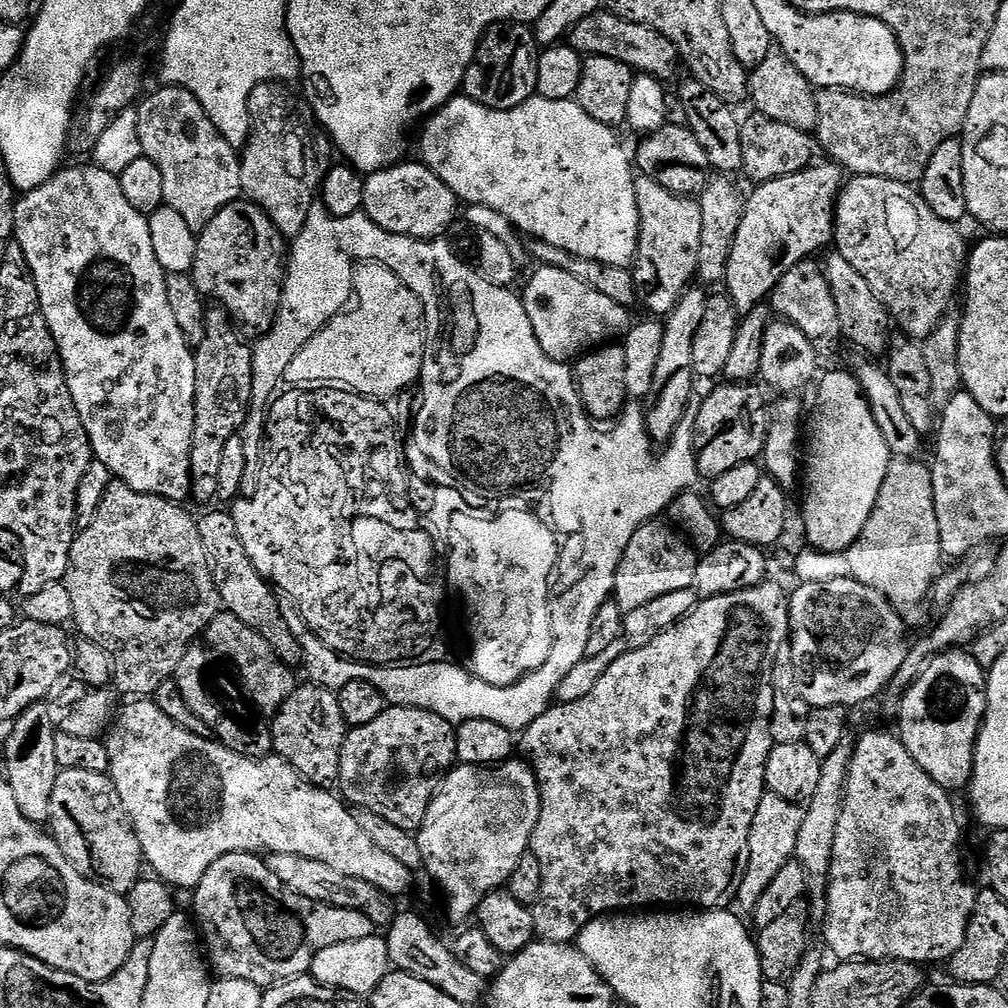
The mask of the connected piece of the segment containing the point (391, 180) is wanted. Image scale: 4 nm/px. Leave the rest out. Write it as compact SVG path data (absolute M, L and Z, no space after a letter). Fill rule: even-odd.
M401 162L390 168L367 173L362 211L378 226L382 226L382 230L395 236L415 240L439 240L456 216L456 196L450 186L442 182L438 173L431 172L423 162L408 163Z

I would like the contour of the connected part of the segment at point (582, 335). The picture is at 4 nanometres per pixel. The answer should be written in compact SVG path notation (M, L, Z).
M543 266L535 270L537 272L529 278L522 291L522 299L526 318L530 318L530 326L534 326L538 346L542 346L550 358L560 364L568 364L585 352L627 336L634 317L625 305L606 298L606 294L598 294L598 290L590 290L586 282L578 282L578 278L574 278L574 274L566 274L566 270Z

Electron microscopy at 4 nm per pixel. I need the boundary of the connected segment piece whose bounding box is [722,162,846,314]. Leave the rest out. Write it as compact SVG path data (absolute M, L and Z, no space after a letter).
M817 162L814 164L811 164L810 167L805 170L804 172L799 172L798 174L786 174L786 178L774 178L774 182L766 182L765 184L757 184L755 187L753 187L751 190L753 191L752 193L747 193L746 199L744 201L744 217L742 218L742 226L738 226L738 238L734 238L734 246L730 250L730 262L726 262L726 274L724 275L722 284L723 287L728 287L726 289L726 294L728 295L729 298L734 302L734 306L736 309L738 309L741 314L749 312L750 310L754 310L754 306L758 306L759 304L765 303L771 297L771 294L773 290L776 289L776 283L782 278L782 274L786 274L786 270L790 270L793 268L798 262L802 262L803 260L807 260L809 258L815 257L817 254L815 253L816 251L819 250L819 248L824 248L833 243L834 237L836 235L836 200L840 196L840 189L844 187L846 183L846 173L843 168L840 167L839 164L835 162Z

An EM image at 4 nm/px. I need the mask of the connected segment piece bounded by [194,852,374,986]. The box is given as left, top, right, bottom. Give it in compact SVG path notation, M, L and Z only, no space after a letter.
M235 852L218 858L218 862L208 867L202 882L196 885L194 895L194 920L207 959L224 978L238 978L261 986L283 984L285 980L303 977L311 969L314 958L320 951L326 950L326 946L338 946L338 942L358 942L358 938L370 938L374 934L373 922L366 918L366 914L314 902L314 898L302 898L302 894L278 882L278 878L270 874L267 859L254 852Z

